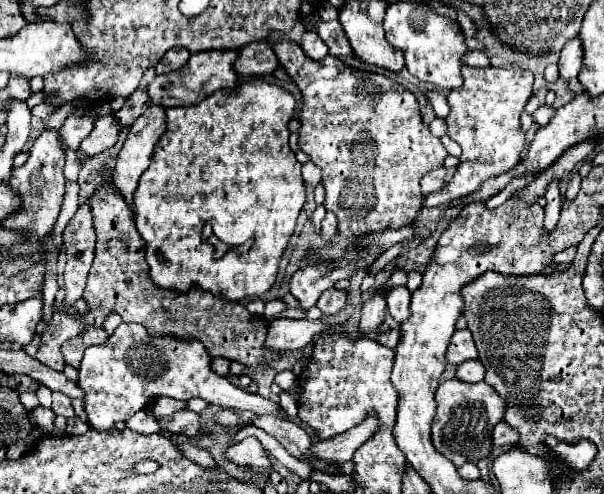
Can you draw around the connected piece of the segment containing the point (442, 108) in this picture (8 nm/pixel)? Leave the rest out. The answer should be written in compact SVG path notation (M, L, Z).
M428 92L426 94L428 96L428 100L432 102L432 106L434 106L434 112L436 112L436 116L440 116L440 118L446 118L450 112L450 108L448 108L448 102L446 102L446 98L442 96L442 94L438 94L438 92Z

